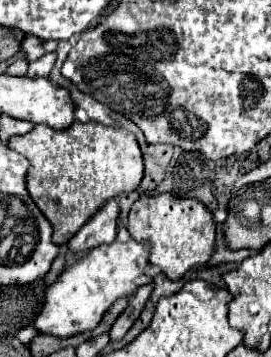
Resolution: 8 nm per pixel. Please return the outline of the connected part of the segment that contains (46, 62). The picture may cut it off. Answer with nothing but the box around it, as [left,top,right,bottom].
[27,52,55,78]

